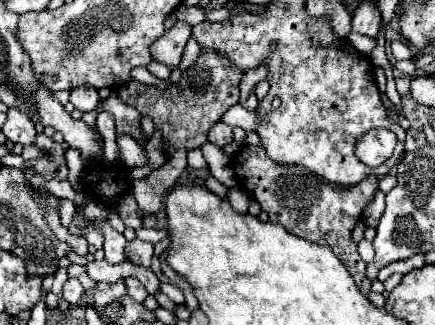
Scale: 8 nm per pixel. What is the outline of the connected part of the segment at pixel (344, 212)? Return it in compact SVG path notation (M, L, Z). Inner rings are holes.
M255 145L241 147L239 153L233 157L231 165L235 169L239 185L245 187L253 195L253 199L259 201L261 209L269 215L269 221L281 223L289 233L297 237L331 245L333 253L345 263L345 267L353 275L355 283L359 285L365 279L365 263L357 253L357 245L351 241L351 231L361 219L365 205L379 191L379 179L375 175L369 175L367 179L363 179L353 187L323 183L315 175L305 175L303 179L303 175L297 175L285 165L271 161L265 155L263 147Z

